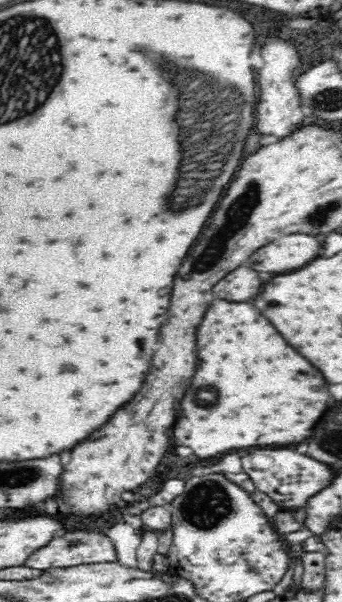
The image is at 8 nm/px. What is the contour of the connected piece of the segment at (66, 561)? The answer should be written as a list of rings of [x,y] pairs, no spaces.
[[[77,528],[56,534],[47,546],[33,551],[24,565],[42,571],[51,567],[70,567],[117,560],[119,553],[111,537],[99,530]]]

